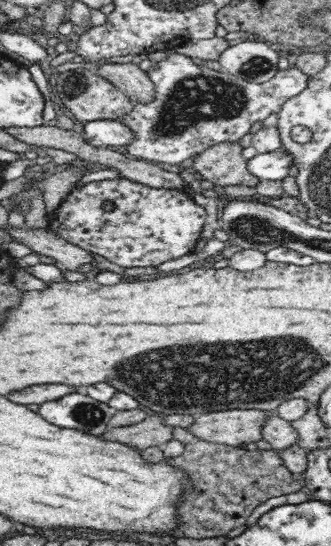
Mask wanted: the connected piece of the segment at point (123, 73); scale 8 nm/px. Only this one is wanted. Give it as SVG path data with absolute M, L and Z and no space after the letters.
M103 62L97 66L97 75L114 84L134 102L151 102L155 85L149 75L134 63Z

